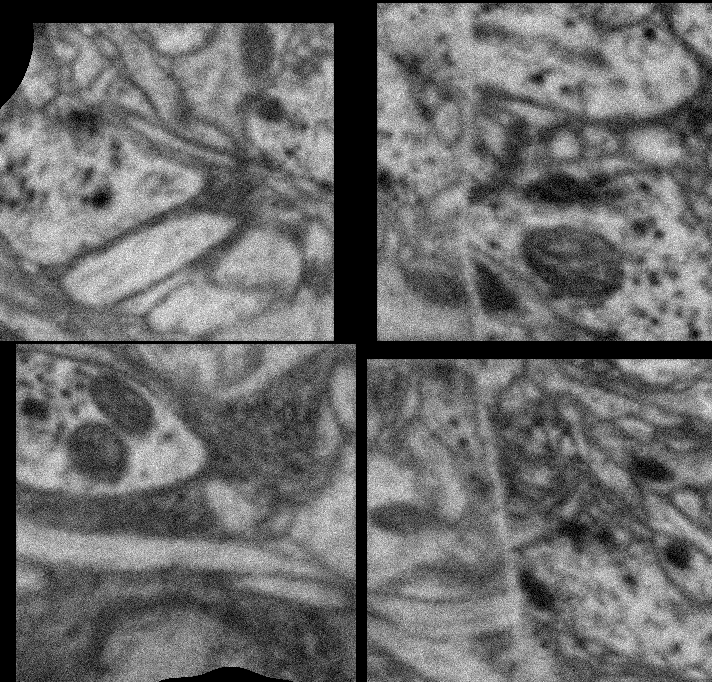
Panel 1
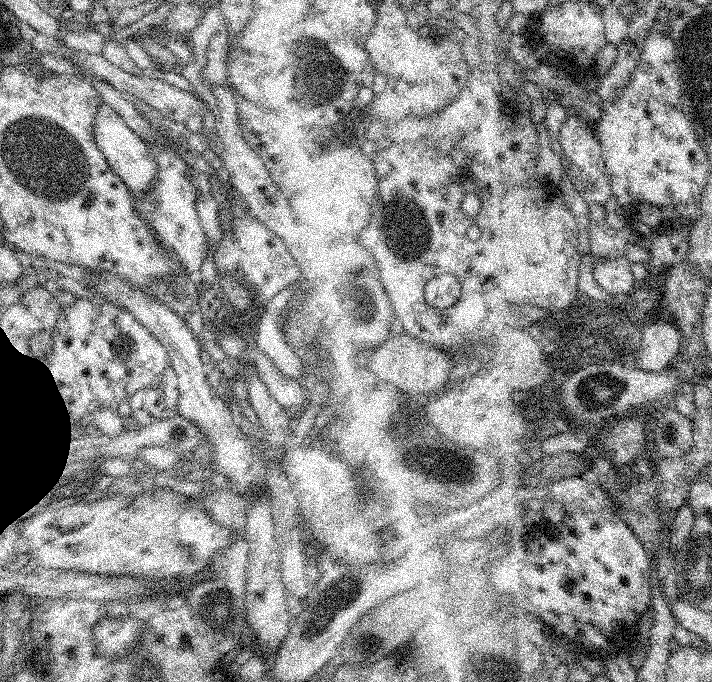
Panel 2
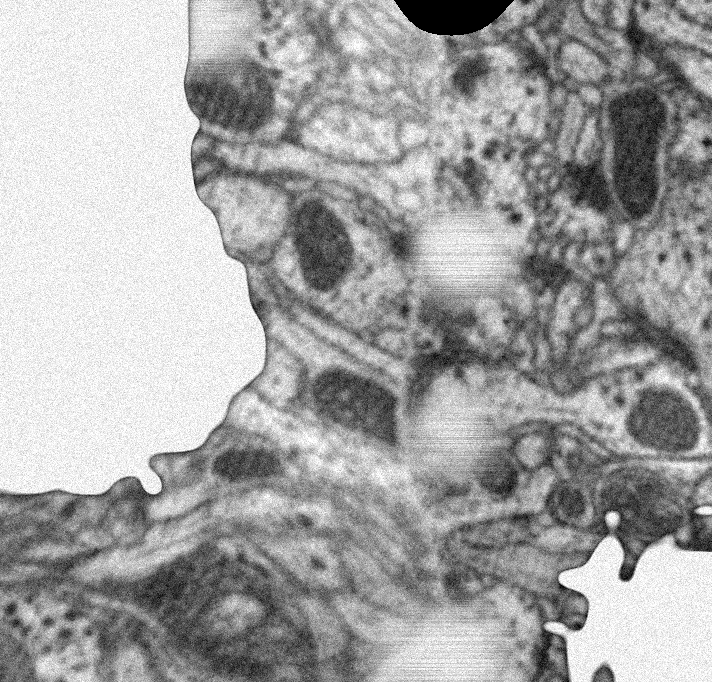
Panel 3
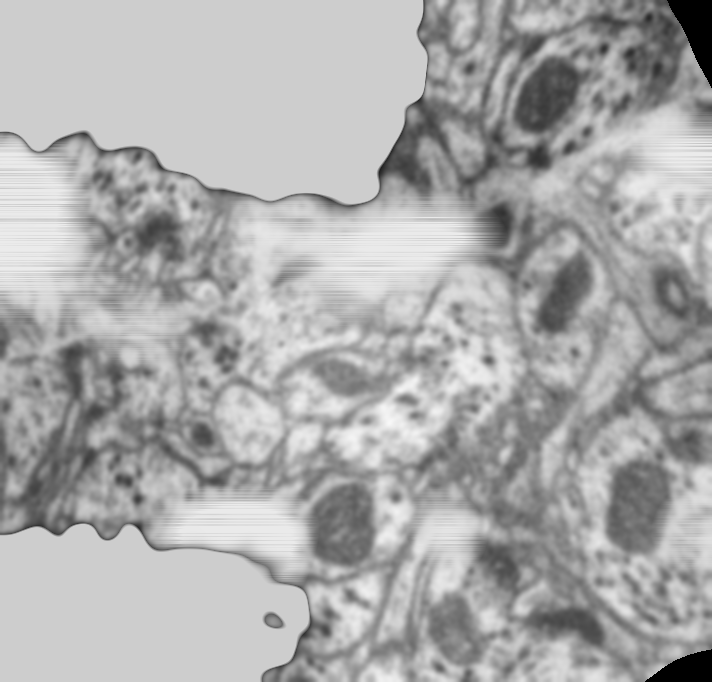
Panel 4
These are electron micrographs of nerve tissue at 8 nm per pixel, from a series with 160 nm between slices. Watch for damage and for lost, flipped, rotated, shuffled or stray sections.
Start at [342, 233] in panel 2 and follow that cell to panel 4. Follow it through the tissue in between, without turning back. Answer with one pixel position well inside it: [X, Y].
[250, 427]

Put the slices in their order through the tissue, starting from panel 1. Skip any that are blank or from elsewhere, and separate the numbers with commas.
1, 3, 2, 4

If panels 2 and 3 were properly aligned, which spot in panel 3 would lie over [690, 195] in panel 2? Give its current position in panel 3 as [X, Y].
[620, 251]

